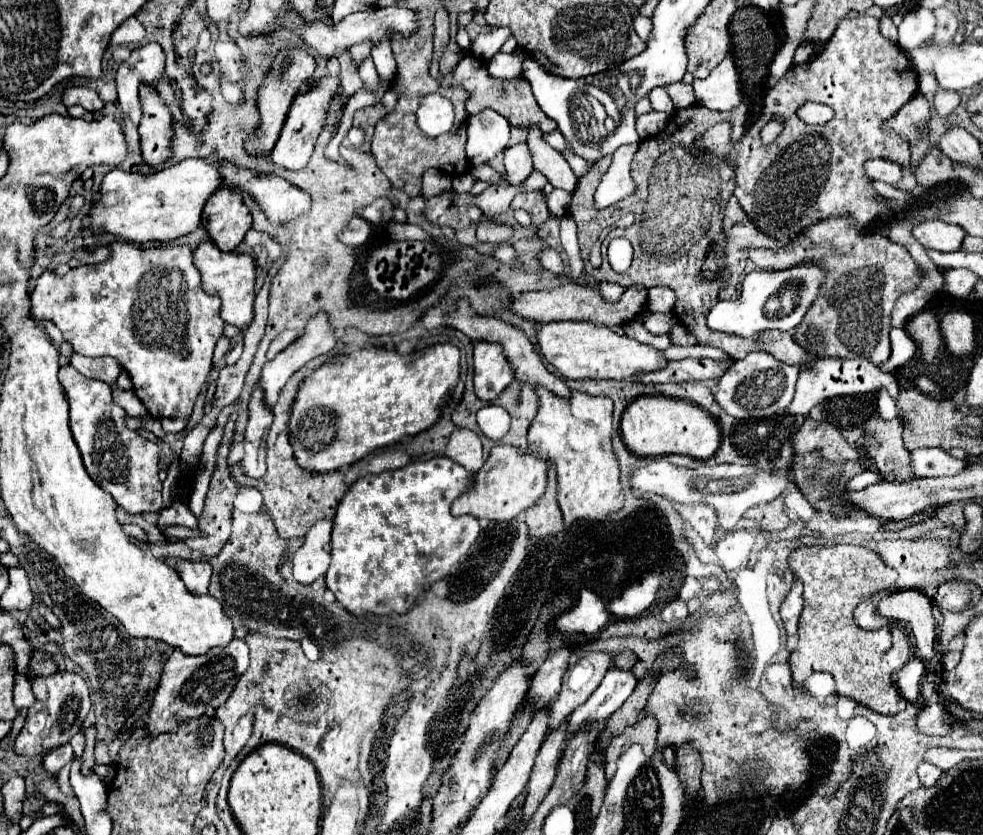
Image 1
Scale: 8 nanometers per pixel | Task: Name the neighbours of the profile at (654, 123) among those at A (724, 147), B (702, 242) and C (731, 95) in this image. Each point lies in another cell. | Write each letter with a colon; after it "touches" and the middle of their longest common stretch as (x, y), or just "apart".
A: apart
B: touches (659, 132)
C: apart

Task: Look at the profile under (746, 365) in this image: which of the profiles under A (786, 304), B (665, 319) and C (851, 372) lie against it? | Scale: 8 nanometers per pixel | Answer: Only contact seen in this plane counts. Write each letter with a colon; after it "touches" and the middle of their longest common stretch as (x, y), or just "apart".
A: apart
B: apart
C: touches (794, 391)

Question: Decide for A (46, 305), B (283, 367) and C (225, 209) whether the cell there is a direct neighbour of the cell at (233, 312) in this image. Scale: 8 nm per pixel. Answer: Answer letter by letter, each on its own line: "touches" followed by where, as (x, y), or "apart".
A: touches (205, 290)
B: apart
C: touches (221, 248)

